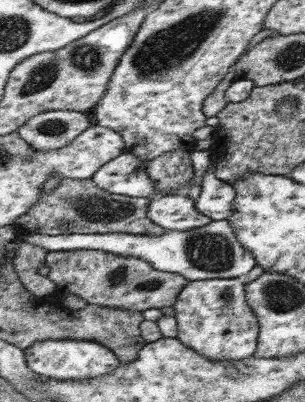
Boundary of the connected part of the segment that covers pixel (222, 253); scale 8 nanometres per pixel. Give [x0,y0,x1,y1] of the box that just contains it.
[22,220,257,282]

